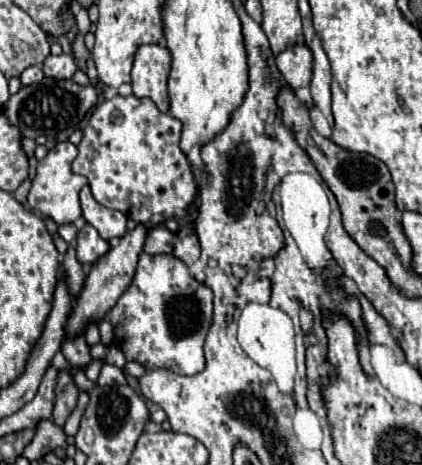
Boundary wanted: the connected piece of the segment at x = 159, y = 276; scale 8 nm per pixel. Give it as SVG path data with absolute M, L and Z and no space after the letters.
M141 253L131 285L125 289L125 293L119 297L107 317L113 325L115 345L125 353L127 361L137 361L145 369L171 367L171 371L186 376L205 369L204 343L213 317L213 293L211 289L207 289L207 285L199 283L189 273L189 267L179 257Z

